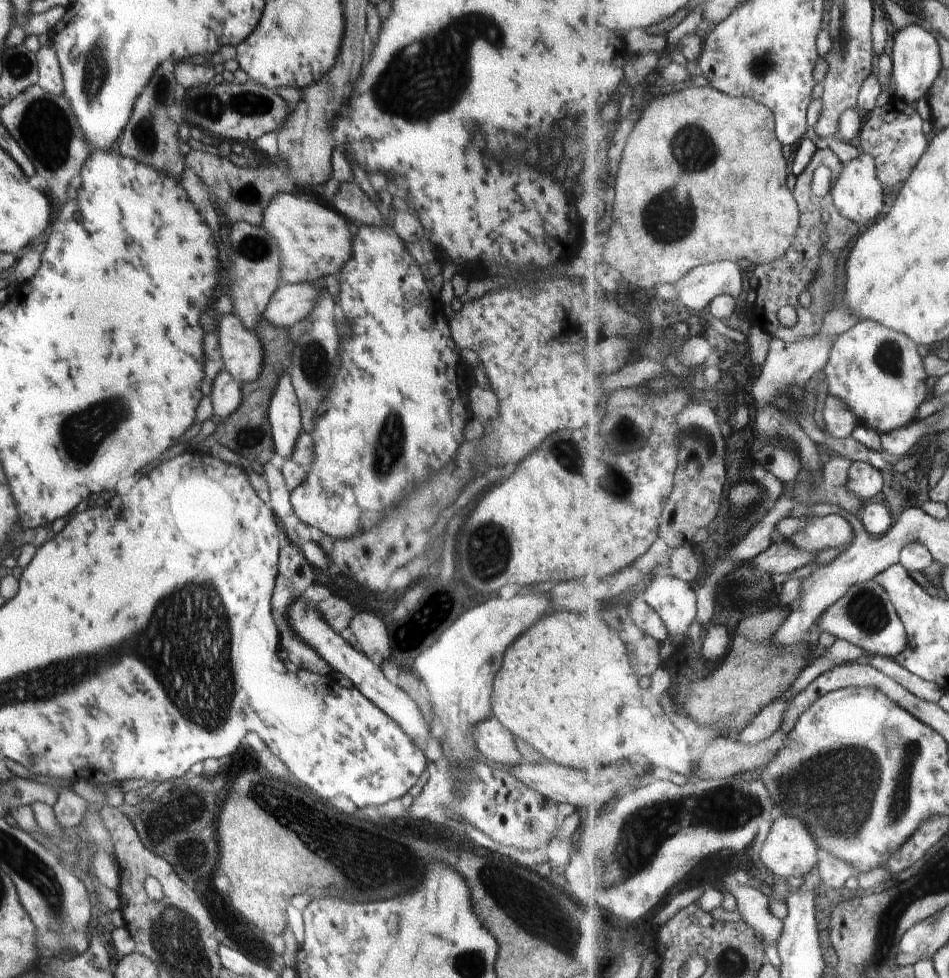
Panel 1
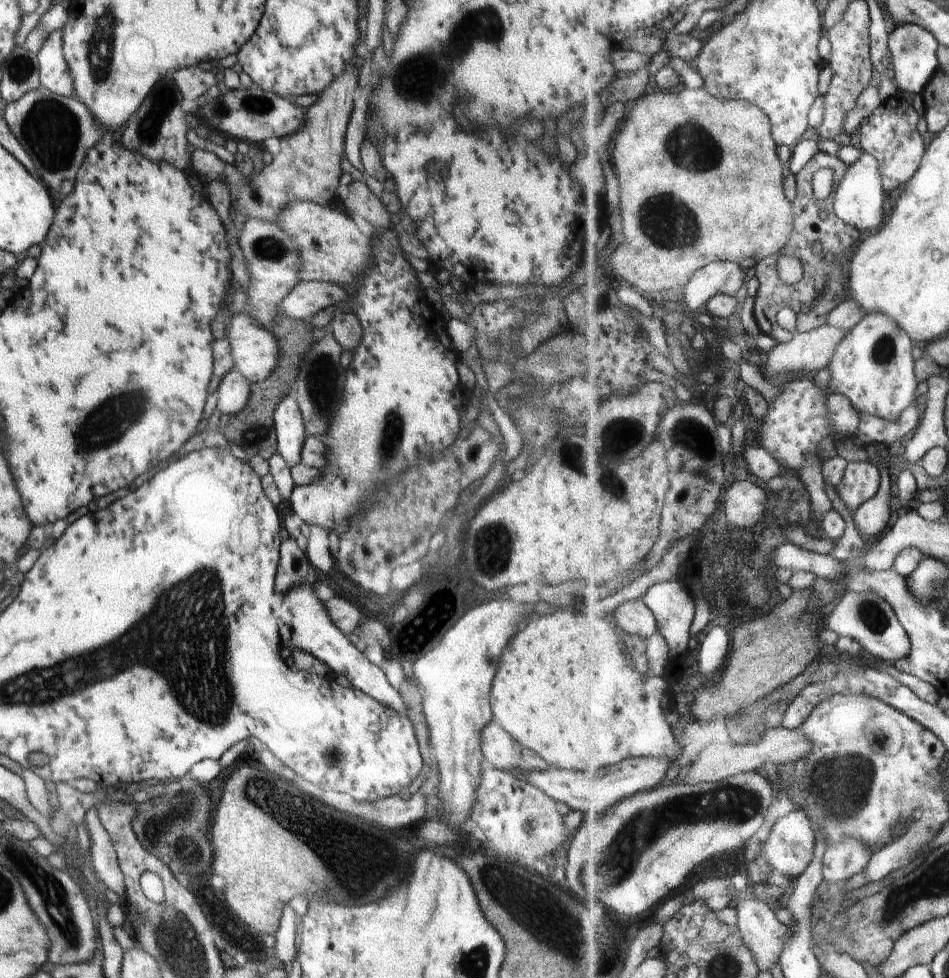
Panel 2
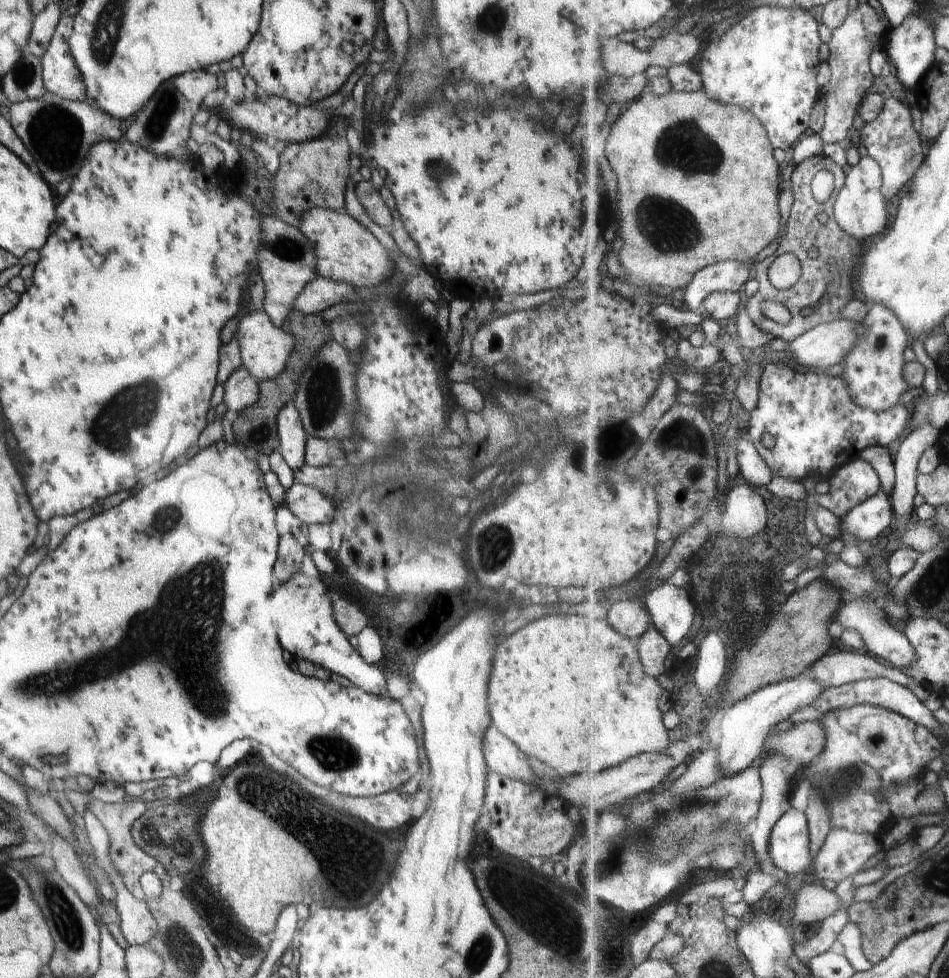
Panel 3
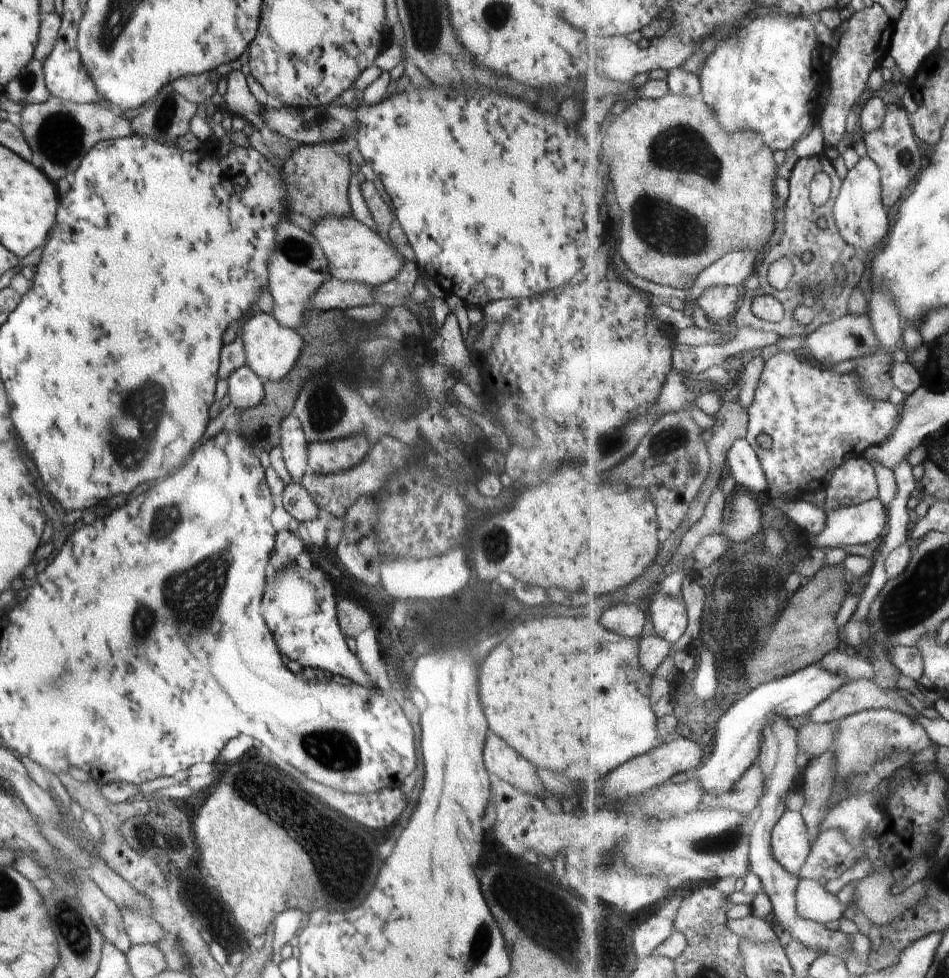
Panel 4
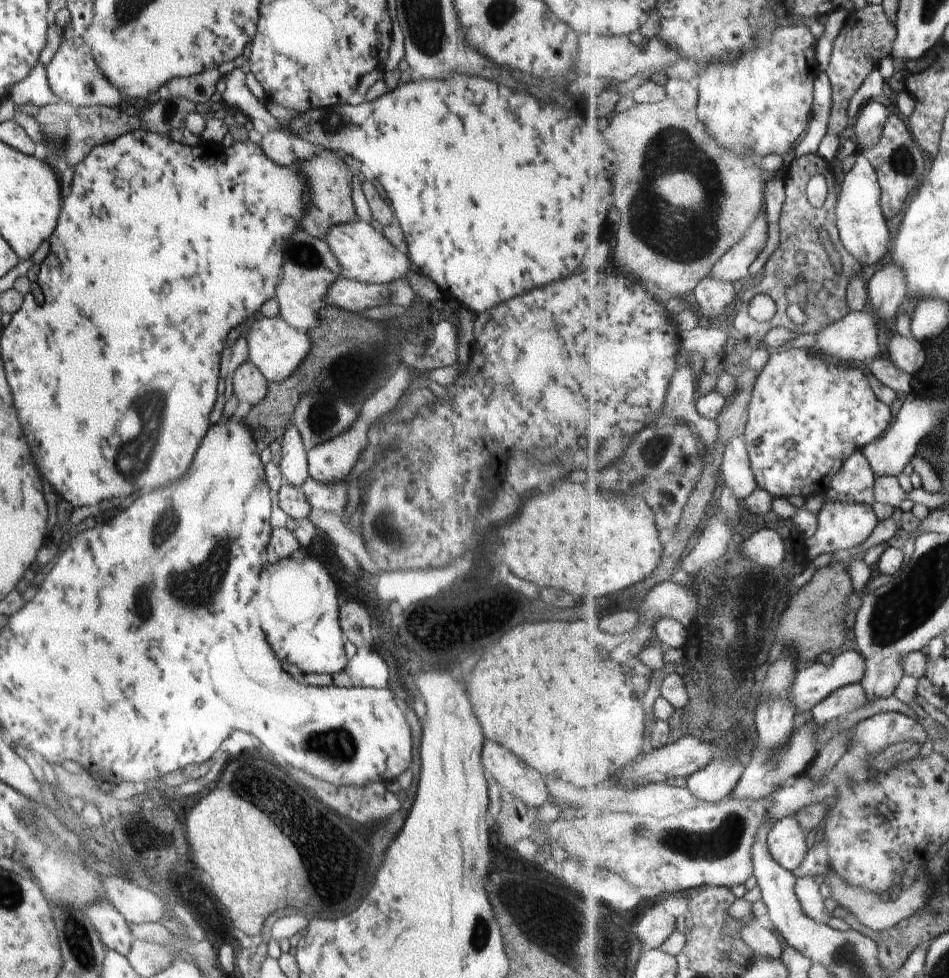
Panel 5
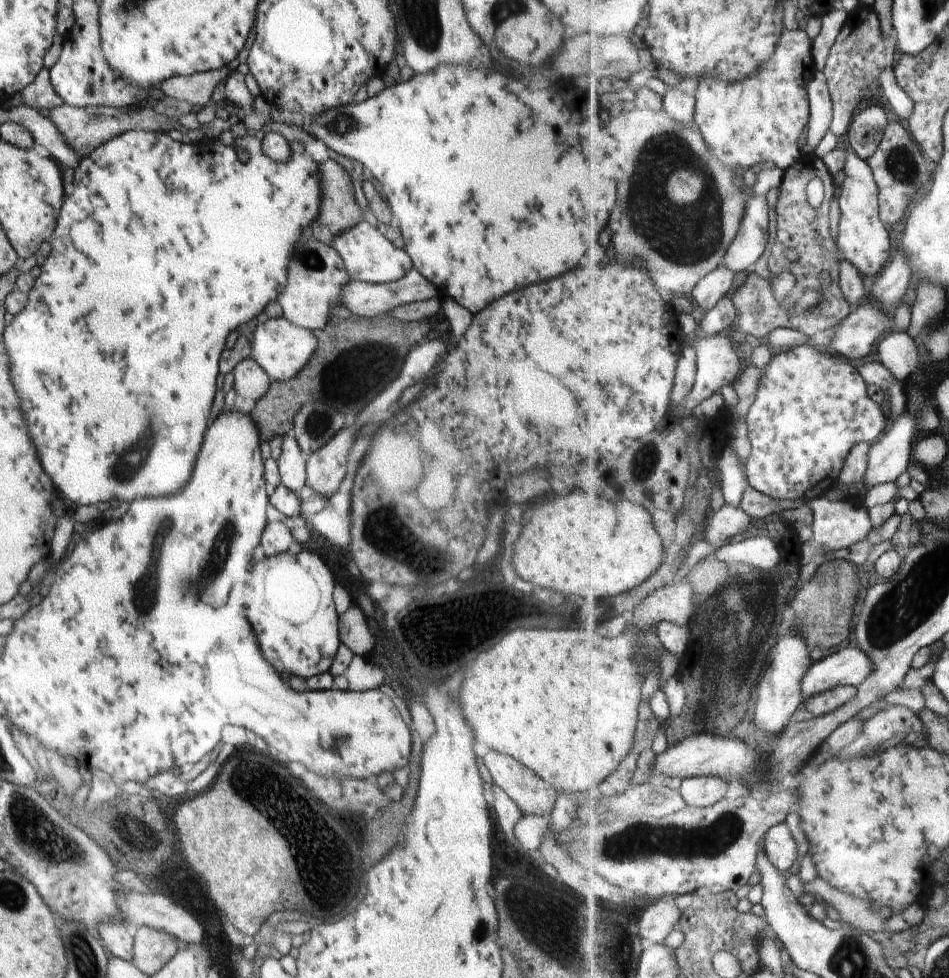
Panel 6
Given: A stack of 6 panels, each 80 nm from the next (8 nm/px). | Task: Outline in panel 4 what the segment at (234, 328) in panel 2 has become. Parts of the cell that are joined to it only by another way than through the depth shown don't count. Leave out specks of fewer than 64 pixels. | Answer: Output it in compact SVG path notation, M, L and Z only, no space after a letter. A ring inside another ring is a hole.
M263 312L246 320L241 339L245 346L247 365L263 383L282 380L296 364L303 347L302 337L294 329L281 325L274 315Z

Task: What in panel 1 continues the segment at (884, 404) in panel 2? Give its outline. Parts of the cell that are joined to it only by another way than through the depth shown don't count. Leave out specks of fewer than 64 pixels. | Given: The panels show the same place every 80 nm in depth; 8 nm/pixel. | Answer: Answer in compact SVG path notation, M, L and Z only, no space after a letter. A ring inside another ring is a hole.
M861 320L834 342L825 369L829 393L846 402L846 406L858 416L860 425L879 434L908 428L917 422L920 406L926 402L930 390L926 358L918 352L918 346L920 344L908 334L874 320Z

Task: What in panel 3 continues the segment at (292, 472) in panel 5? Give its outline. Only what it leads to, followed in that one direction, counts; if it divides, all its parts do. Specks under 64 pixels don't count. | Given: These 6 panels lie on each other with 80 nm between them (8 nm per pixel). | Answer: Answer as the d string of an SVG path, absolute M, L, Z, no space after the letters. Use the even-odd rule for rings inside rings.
M290 403L280 409L277 416L277 433L279 436L279 448L284 462L292 470L300 470L306 465L305 461L305 433L301 416Z

